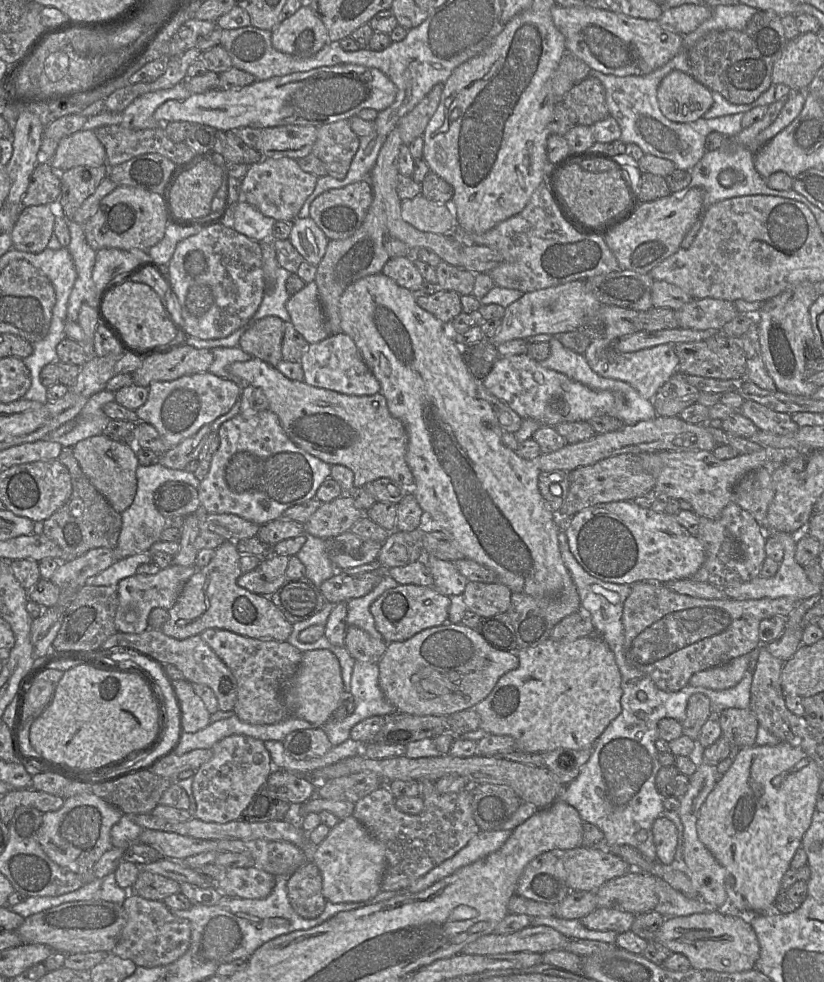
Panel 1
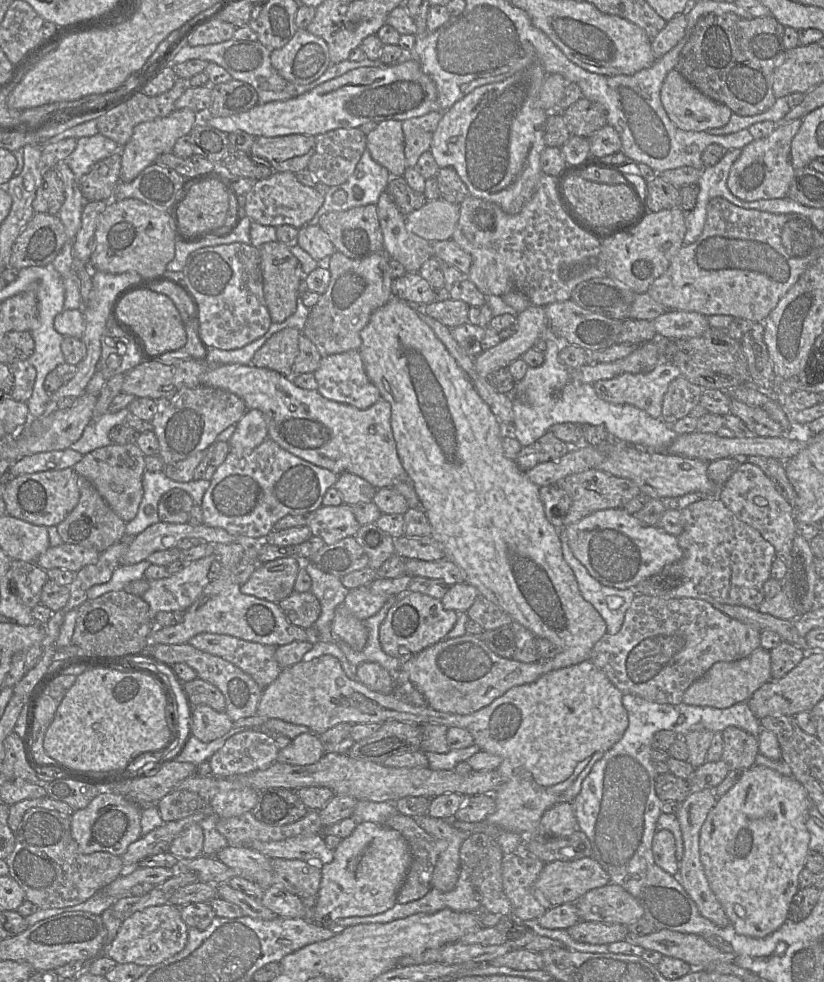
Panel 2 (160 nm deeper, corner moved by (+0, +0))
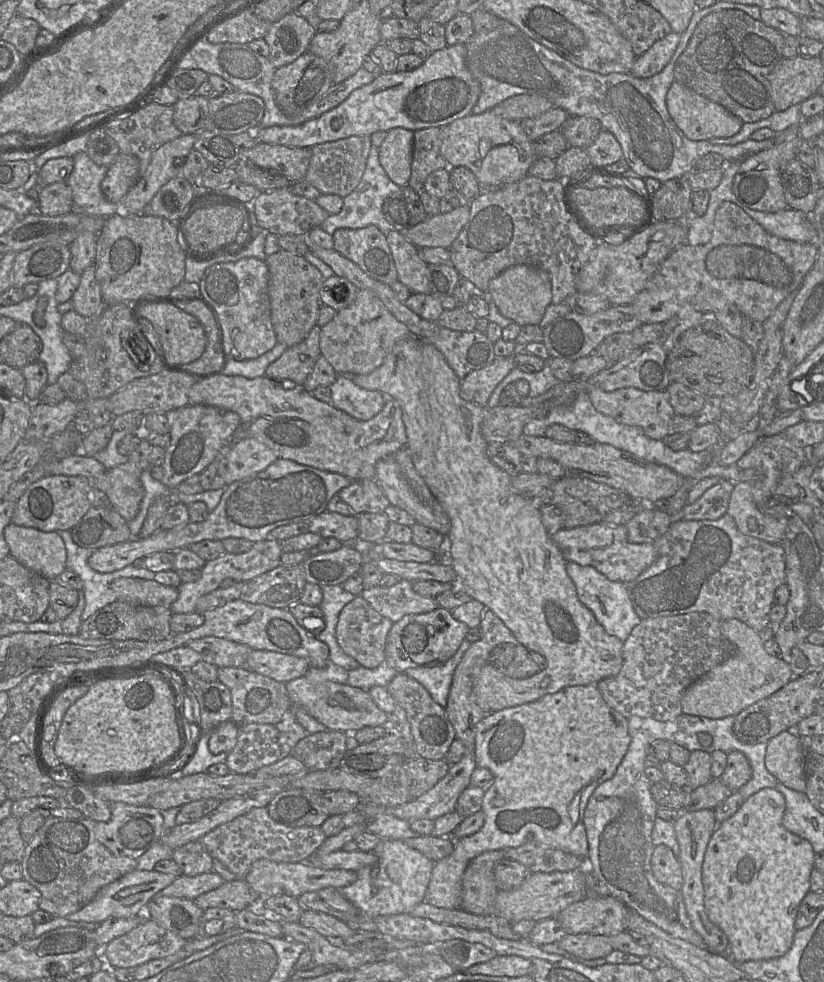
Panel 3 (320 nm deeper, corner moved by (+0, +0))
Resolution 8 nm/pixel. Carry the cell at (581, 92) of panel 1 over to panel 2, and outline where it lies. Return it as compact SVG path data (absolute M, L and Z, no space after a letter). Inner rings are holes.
M581 97L562 113L571 135L590 138L607 124L604 107Z

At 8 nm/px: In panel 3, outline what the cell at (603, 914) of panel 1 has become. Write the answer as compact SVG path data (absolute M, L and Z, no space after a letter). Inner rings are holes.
M567 934L558 942L561 949L585 960L605 958L613 948L609 936L593 934Z

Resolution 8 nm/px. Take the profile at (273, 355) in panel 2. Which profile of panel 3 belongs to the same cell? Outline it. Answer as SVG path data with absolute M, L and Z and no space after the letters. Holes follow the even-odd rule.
M315 325L302 342L288 347L267 367L265 376L272 380L289 380L296 386L303 386L315 362L321 356L320 329L321 327Z

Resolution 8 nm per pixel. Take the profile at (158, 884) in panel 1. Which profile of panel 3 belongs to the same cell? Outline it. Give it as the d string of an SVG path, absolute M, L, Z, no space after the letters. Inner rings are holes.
M234 880L224 881L224 883L220 887L199 895L193 901L202 910L218 907L237 912L247 908L255 907L259 902L259 896L245 880Z

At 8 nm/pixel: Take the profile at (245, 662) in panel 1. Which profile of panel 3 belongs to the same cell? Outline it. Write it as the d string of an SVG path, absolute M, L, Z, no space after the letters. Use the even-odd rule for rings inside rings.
M215 636L191 640L188 647L198 652L203 661L221 667L245 668L252 648L245 644Z

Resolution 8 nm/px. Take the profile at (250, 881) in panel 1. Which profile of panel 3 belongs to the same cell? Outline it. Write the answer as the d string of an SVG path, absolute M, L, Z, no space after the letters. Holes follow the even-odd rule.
M304 908L299 924L315 930L325 938L337 937L343 941L351 938L356 932L334 916L307 908Z

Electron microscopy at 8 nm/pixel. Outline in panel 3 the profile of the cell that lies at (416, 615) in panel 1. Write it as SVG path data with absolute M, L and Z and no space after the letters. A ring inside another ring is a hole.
M445 608L423 614L409 614L394 622L386 643L386 660L398 673L409 668L440 665L449 660L466 638L469 627L455 618Z

